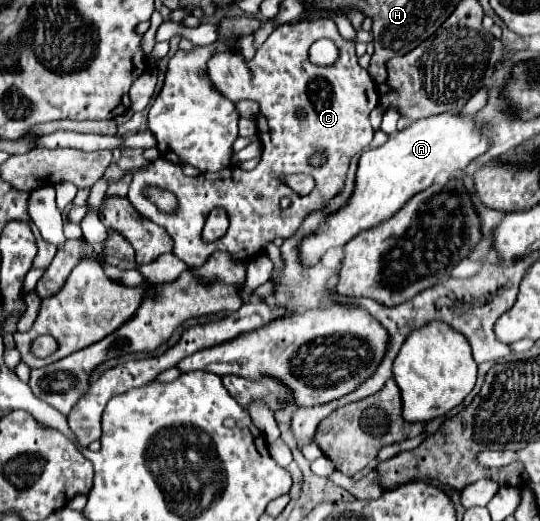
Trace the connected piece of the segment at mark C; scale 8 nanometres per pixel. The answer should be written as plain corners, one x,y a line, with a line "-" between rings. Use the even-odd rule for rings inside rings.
307,19
279,25
257,51
251,63
247,63
239,51
225,51
209,59
207,75
223,97
233,101
251,99
259,103
257,129
263,143
259,165
253,171
227,167
217,173
207,171
197,177
185,177
179,165
157,159
149,163
147,171
133,177
127,195
141,217
155,221
171,235
171,253
189,268
202,266
209,259
209,251
225,251
239,261
249,261
253,255
265,251
269,241
275,237
293,237
307,215
325,209
327,201
341,193
351,157
361,153
373,139
375,129
369,123
369,111
379,101
373,79
369,77
367,69
357,63
355,41
343,39
337,27
329,23
329,19
-
323,37
333,39
337,47
341,47
341,59
337,59
333,67
313,67
313,63
307,61
309,47
-
299,109
305,111
305,117
297,115
-
319,147
329,147
327,161
325,165
313,167
309,165
309,157
315,151
323,151
-
285,173
311,175
317,183
313,193
303,197
291,191
277,179
-
151,185
173,191
179,203
177,209
171,213
159,211
155,203
145,195
145,189
-
281,197
291,199
291,207
285,211
279,209
-
217,203
225,203
231,227
221,239
209,243
207,247
207,243
201,239
201,231
209,211
215,209

